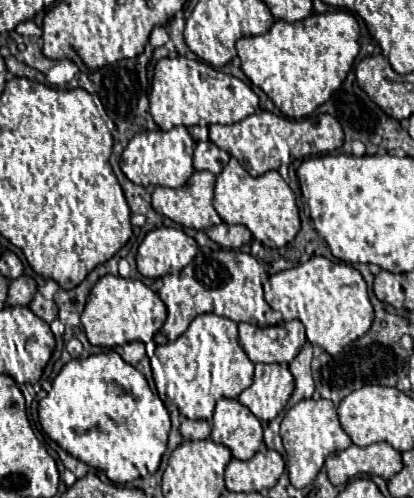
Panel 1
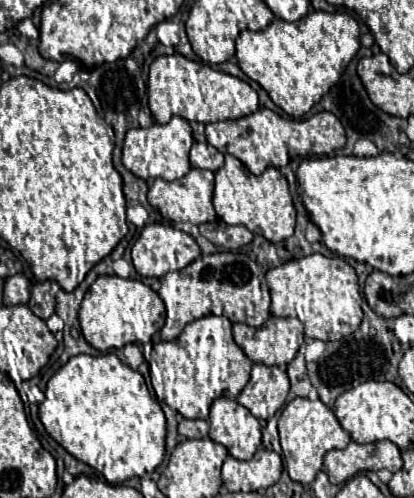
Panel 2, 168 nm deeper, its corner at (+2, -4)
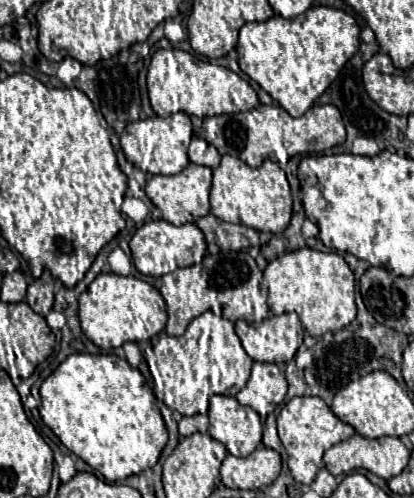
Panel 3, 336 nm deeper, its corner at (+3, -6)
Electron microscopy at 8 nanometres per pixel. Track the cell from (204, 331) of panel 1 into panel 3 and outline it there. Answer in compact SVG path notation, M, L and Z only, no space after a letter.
M214 312L200 314L182 336L162 334L158 340L152 340L152 346L154 352L144 352L144 359L153 378L158 405L166 404L182 416L206 414L210 394L236 396L246 386L254 364L234 332L234 322Z

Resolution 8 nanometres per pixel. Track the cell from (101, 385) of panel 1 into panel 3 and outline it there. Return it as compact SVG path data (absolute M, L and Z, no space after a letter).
M70 354L40 386L40 416L44 424L60 438L60 442L86 464L98 470L108 482L124 480L140 474L158 462L162 448L168 442L168 432L162 414L156 406L154 392L146 386L138 368L132 368L116 354Z

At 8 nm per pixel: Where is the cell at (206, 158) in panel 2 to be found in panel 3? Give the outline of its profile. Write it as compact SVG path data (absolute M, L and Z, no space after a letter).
M194 136L190 142L188 158L190 158L190 162L200 164L200 166L208 166L208 168L216 168L220 164L218 150L212 144L208 144L204 138L198 138L198 136Z

